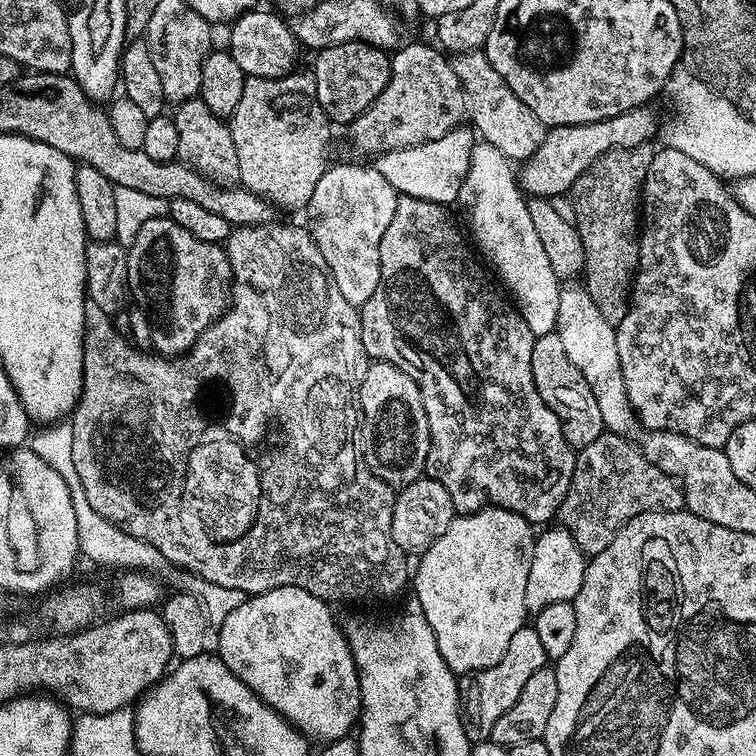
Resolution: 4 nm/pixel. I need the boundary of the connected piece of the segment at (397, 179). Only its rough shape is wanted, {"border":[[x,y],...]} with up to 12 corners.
{"border":[[473,129],[379,153],[399,195],[452,206],[470,168]]}

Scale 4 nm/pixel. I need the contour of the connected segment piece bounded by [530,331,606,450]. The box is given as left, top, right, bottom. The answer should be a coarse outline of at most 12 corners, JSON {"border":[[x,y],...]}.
{"border":[[556,331],[536,337],[534,386],[573,450],[606,429]]}

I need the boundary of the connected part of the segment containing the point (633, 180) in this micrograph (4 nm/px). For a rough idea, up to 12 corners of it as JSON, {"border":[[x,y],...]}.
{"border":[[651,143],[612,148],[572,183],[582,283],[626,318]]}

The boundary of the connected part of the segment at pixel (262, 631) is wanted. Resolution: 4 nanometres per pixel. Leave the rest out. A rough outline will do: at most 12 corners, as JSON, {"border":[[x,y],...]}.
{"border":[[301,588],[241,599],[220,661],[313,741],[360,718],[333,610]]}

